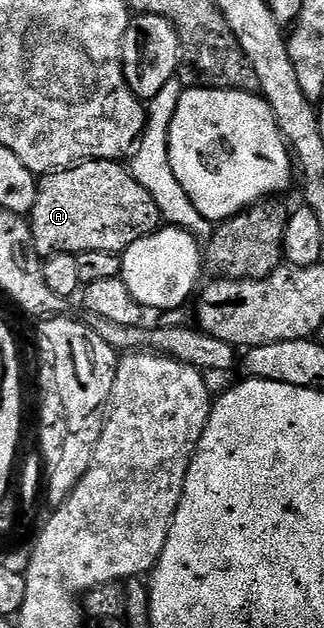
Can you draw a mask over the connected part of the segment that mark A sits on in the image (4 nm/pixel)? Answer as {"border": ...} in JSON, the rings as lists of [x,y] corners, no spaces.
{"border":[[[113,159],[79,161],[72,167],[64,167],[41,176],[37,180],[37,186],[38,196],[28,214],[28,222],[39,256],[58,255],[61,251],[77,256],[81,251],[121,253],[128,249],[128,245],[159,230],[160,216],[156,201],[152,201],[148,189],[144,189],[144,185],[140,185],[132,177],[129,166]]]}

